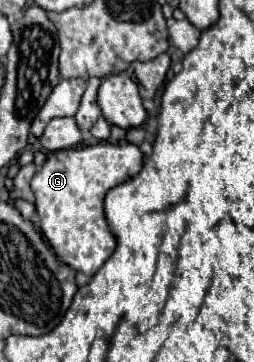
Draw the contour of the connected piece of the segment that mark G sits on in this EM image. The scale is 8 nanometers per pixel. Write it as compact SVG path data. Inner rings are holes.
M99 142L95 146L79 146L69 150L59 150L47 154L45 164L37 170L37 174L31 180L31 190L35 194L35 208L41 220L41 232L49 240L51 248L55 250L57 258L71 266L77 272L83 272L87 276L93 276L105 260L115 250L115 238L107 226L105 214L103 214L103 198L107 190L113 186L133 178L143 168L143 154L135 144L109 144Z

